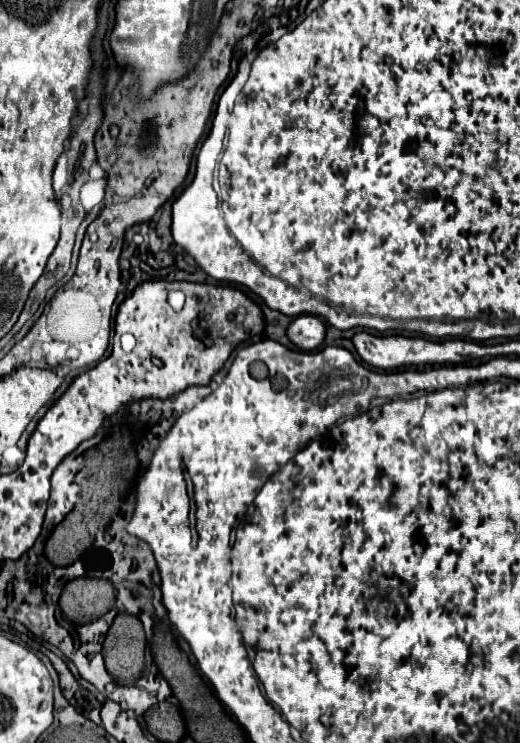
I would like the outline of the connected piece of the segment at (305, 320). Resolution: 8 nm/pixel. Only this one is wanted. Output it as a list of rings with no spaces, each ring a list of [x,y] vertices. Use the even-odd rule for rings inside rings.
[[[301,314],[288,326],[287,336],[292,344],[305,351],[314,350],[319,346],[326,333],[326,324],[320,318],[310,314]]]

